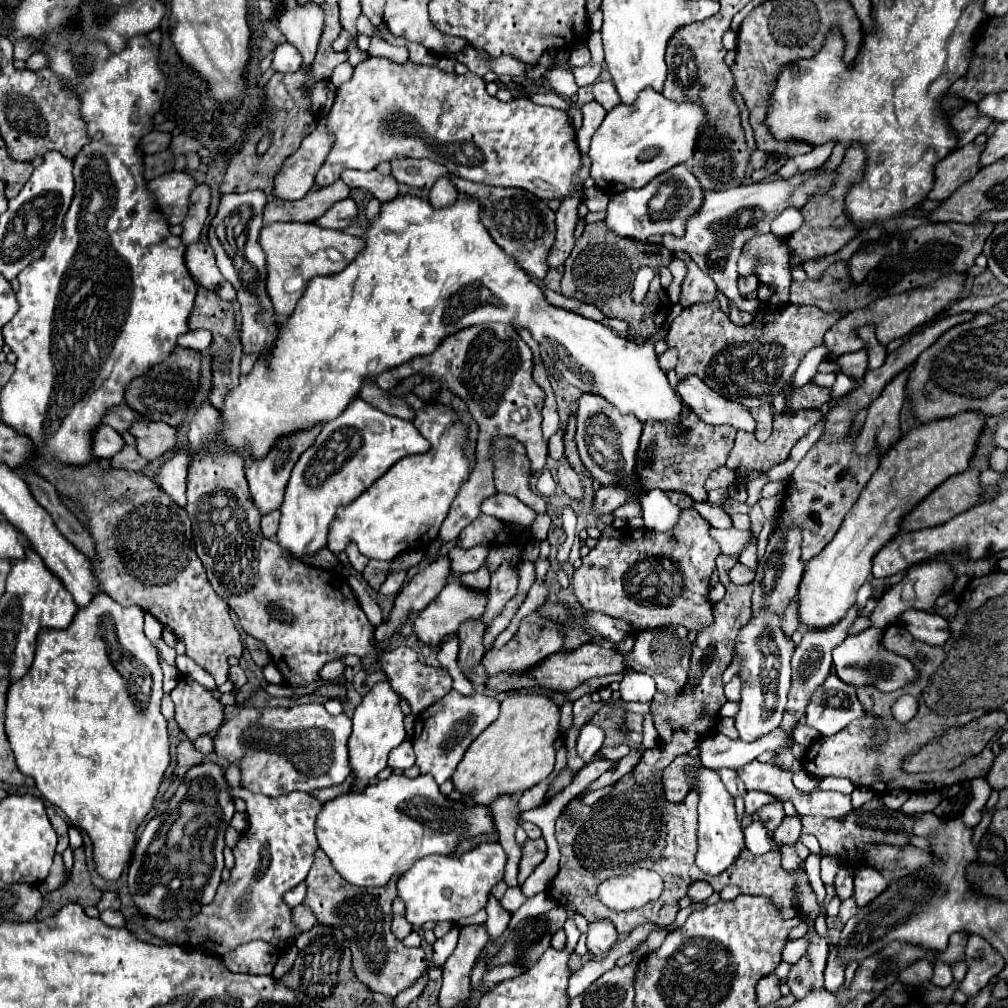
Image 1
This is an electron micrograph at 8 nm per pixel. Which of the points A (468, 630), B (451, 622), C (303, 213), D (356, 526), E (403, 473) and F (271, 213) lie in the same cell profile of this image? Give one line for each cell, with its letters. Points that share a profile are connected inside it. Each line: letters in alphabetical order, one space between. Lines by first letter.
A
B
C F
D E

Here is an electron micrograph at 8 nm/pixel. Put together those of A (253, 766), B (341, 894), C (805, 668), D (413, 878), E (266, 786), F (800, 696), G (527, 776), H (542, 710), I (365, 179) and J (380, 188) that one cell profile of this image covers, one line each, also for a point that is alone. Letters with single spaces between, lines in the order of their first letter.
A E
B
C F
D
G H
I J

